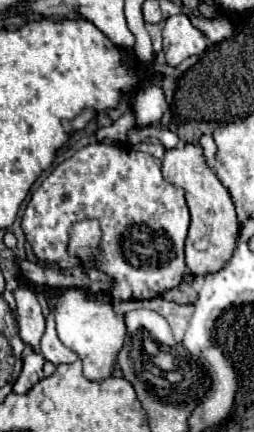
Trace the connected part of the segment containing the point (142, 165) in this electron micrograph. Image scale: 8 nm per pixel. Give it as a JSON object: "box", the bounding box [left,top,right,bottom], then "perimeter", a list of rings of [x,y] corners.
{"box":[22,142,190,300],"perimeter":[[[102,142],[88,144],[86,148],[78,150],[72,158],[58,164],[50,172],[50,176],[38,186],[38,190],[32,194],[32,200],[24,210],[22,228],[38,260],[60,268],[70,268],[78,264],[74,264],[74,256],[66,252],[68,230],[70,224],[74,224],[74,220],[86,220],[86,218],[98,218],[102,224],[104,256],[98,264],[98,270],[104,270],[116,280],[110,292],[114,300],[154,298],[178,286],[184,280],[186,274],[184,240],[190,226],[186,198],[182,188],[164,180],[160,172],[160,162],[150,154],[132,150],[130,146],[108,146]]]}

